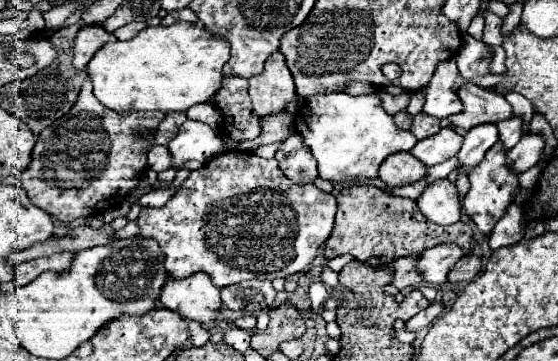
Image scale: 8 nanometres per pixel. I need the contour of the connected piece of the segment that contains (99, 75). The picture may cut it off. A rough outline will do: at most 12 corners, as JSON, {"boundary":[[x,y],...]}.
{"boundary":[[148,26],[90,60],[118,112],[180,110],[222,84],[230,44]]}

